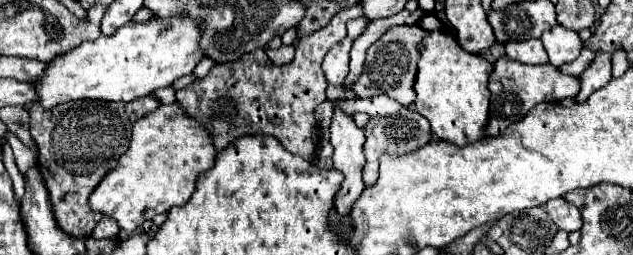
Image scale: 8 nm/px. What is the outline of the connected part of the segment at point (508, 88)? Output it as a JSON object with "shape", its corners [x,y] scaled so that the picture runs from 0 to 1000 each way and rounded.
{"shape":[[[791,224],[782,247],[782,271],[773,310],[773,357],[776,357],[776,412],[773,412],[773,467],[766,522],[785,529],[801,506],[801,490],[820,475],[829,459],[829,443],[858,396],[886,396],[896,380],[908,380],[915,365],[915,310],[886,286],[870,247],[861,255],[829,255],[820,239],[810,239],[804,224]]]}

